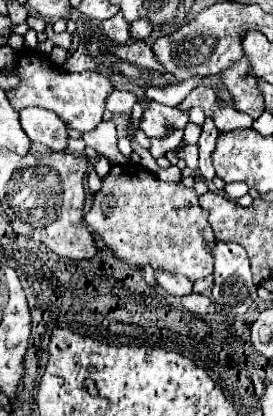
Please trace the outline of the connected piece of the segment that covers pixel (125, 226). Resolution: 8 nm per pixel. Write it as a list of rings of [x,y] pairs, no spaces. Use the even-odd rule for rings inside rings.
[[[138,163],[114,165],[110,173],[102,177],[102,187],[94,195],[84,219],[114,257],[134,269],[152,265],[156,271],[172,271],[192,281],[214,271],[212,243],[216,243],[216,239],[194,189],[160,181]]]

